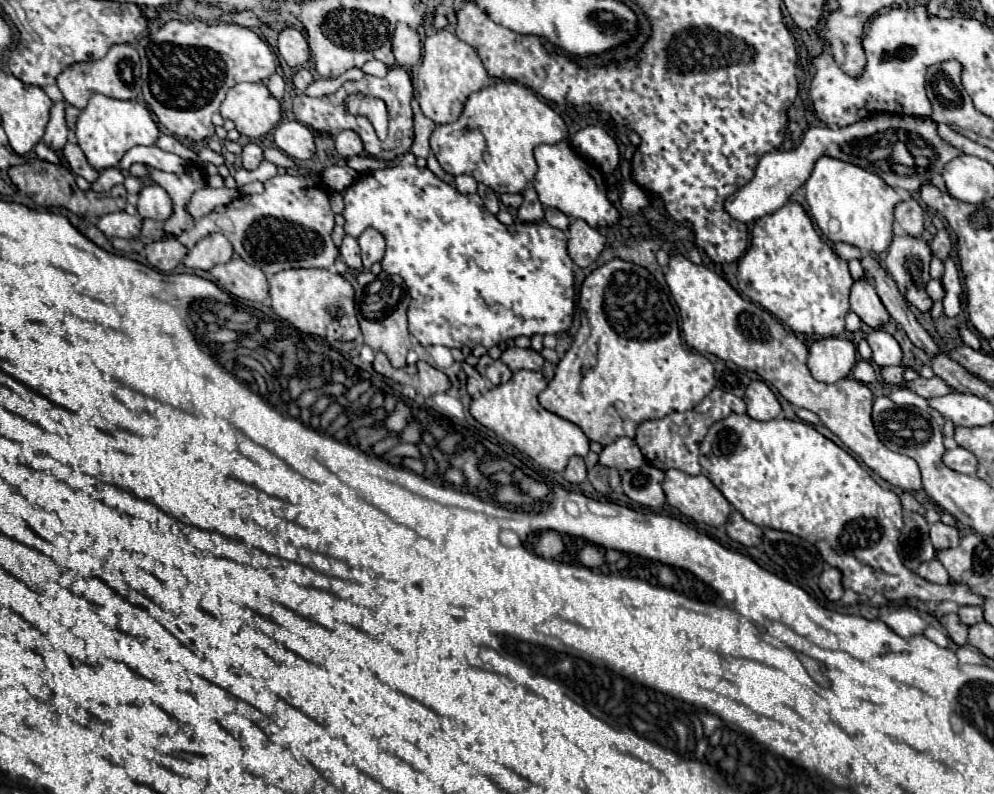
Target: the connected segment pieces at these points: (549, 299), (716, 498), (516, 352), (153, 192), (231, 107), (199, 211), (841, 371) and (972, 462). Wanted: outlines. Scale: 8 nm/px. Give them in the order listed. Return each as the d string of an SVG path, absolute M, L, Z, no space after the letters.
M397 164L393 168L383 168L383 170L373 170L363 174L357 182L353 182L345 194L345 232L353 238L357 238L365 228L377 228L385 240L387 240L387 250L385 256L381 260L381 266L385 272L389 274L399 274L411 294L411 304L407 310L409 316L409 332L419 340L421 346L433 346L433 344L441 344L447 348L475 348L477 344L491 348L495 344L499 344L501 340L509 340L509 338L517 338L517 336L533 336L533 334L559 334L559 332L567 332L573 320L573 308L575 308L575 290L573 290L573 260L567 254L567 238L561 230L551 228L549 224L541 222L541 224L525 224L525 222L515 222L511 226L501 224L491 212L487 212L487 208L483 208L483 200L479 200L477 194L461 194L457 192L457 188L449 182L443 182L441 178L437 178L429 168L419 168L417 164Z
M675 468L667 470L663 492L673 508L693 518L695 522L723 526L731 514L731 504L705 474L689 476Z
M507 348L503 354L501 354L501 360L515 372L515 370L521 370L521 368L527 368L527 370L541 370L543 368L543 356L531 348Z
M143 186L137 194L137 212L141 218L153 218L153 220L167 220L171 216L171 198L169 194L157 186Z
M237 84L221 104L221 116L233 120L239 134L249 138L265 136L281 120L279 100L269 96L265 84Z
M207 186L203 190L197 190L193 194L193 218L201 218L201 216L213 212L213 208L229 204L237 196L239 196L239 192L231 190L227 186L223 186L223 188Z
M819 338L809 348L809 368L819 382L837 382L845 378L857 362L857 348L849 338Z
M959 446L953 448L953 450L947 450L943 454L943 464L949 466L951 470L955 470L955 472L969 474L969 476L973 476L975 470L977 470L977 458L969 450L959 448Z

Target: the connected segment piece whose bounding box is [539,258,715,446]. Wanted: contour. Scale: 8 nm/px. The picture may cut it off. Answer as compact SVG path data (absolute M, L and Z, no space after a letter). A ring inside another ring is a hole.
M611 260L599 268L595 268L583 282L581 286L581 292L579 292L579 308L581 308L581 326L577 330L577 334L573 336L573 342L571 342L571 348L565 352L565 356L561 358L561 362L557 364L555 368L555 378L549 382L549 386L539 394L539 404L555 414L559 414L561 418L577 424L585 436L589 440L595 440L603 446L611 444L613 440L621 438L621 436L629 436L633 438L635 436L635 430L641 422L647 422L647 420L653 420L653 418L663 418L671 412L685 412L689 408L693 408L695 404L699 404L715 386L715 372L713 372L713 364L699 352L693 352L689 348L683 348L683 340L681 338L678 316L676 308L671 304L669 296L663 292L663 288L659 286L659 282L655 280L655 276L651 276L651 272L647 272L647 268L639 266L639 264L631 264L631 262L625 262L625 260Z

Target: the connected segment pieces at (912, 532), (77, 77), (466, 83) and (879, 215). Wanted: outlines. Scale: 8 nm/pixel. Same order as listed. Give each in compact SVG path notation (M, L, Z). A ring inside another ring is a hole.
M917 512L903 514L903 532L899 538L899 556L909 570L917 570L919 564L935 558L935 548L929 540L929 524Z
M113 44L105 58L95 60L95 62L79 62L79 64L65 68L57 78L57 86L63 92L63 98L71 106L83 110L89 96L97 92L111 96L111 98L119 98L119 100L135 100L137 94L141 92L139 80L141 80L141 64L139 64L139 54L135 46L133 44Z
M439 30L425 40L417 90L419 90L421 112L429 120L433 120L435 124L455 122L461 116L467 96L487 86L489 86L489 74L483 68L483 62L479 60L475 48L471 48L467 42L459 40L453 32L447 30Z
M821 156L805 184L805 198L813 220L831 242L845 242L863 252L877 254L889 248L893 238L893 210L899 196L879 176L843 160Z

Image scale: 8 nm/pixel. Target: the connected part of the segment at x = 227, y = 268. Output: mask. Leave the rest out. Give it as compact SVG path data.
M233 258L227 264L215 266L211 270L221 288L237 298L251 302L265 302L269 298L269 278L261 268L247 264L241 258Z

